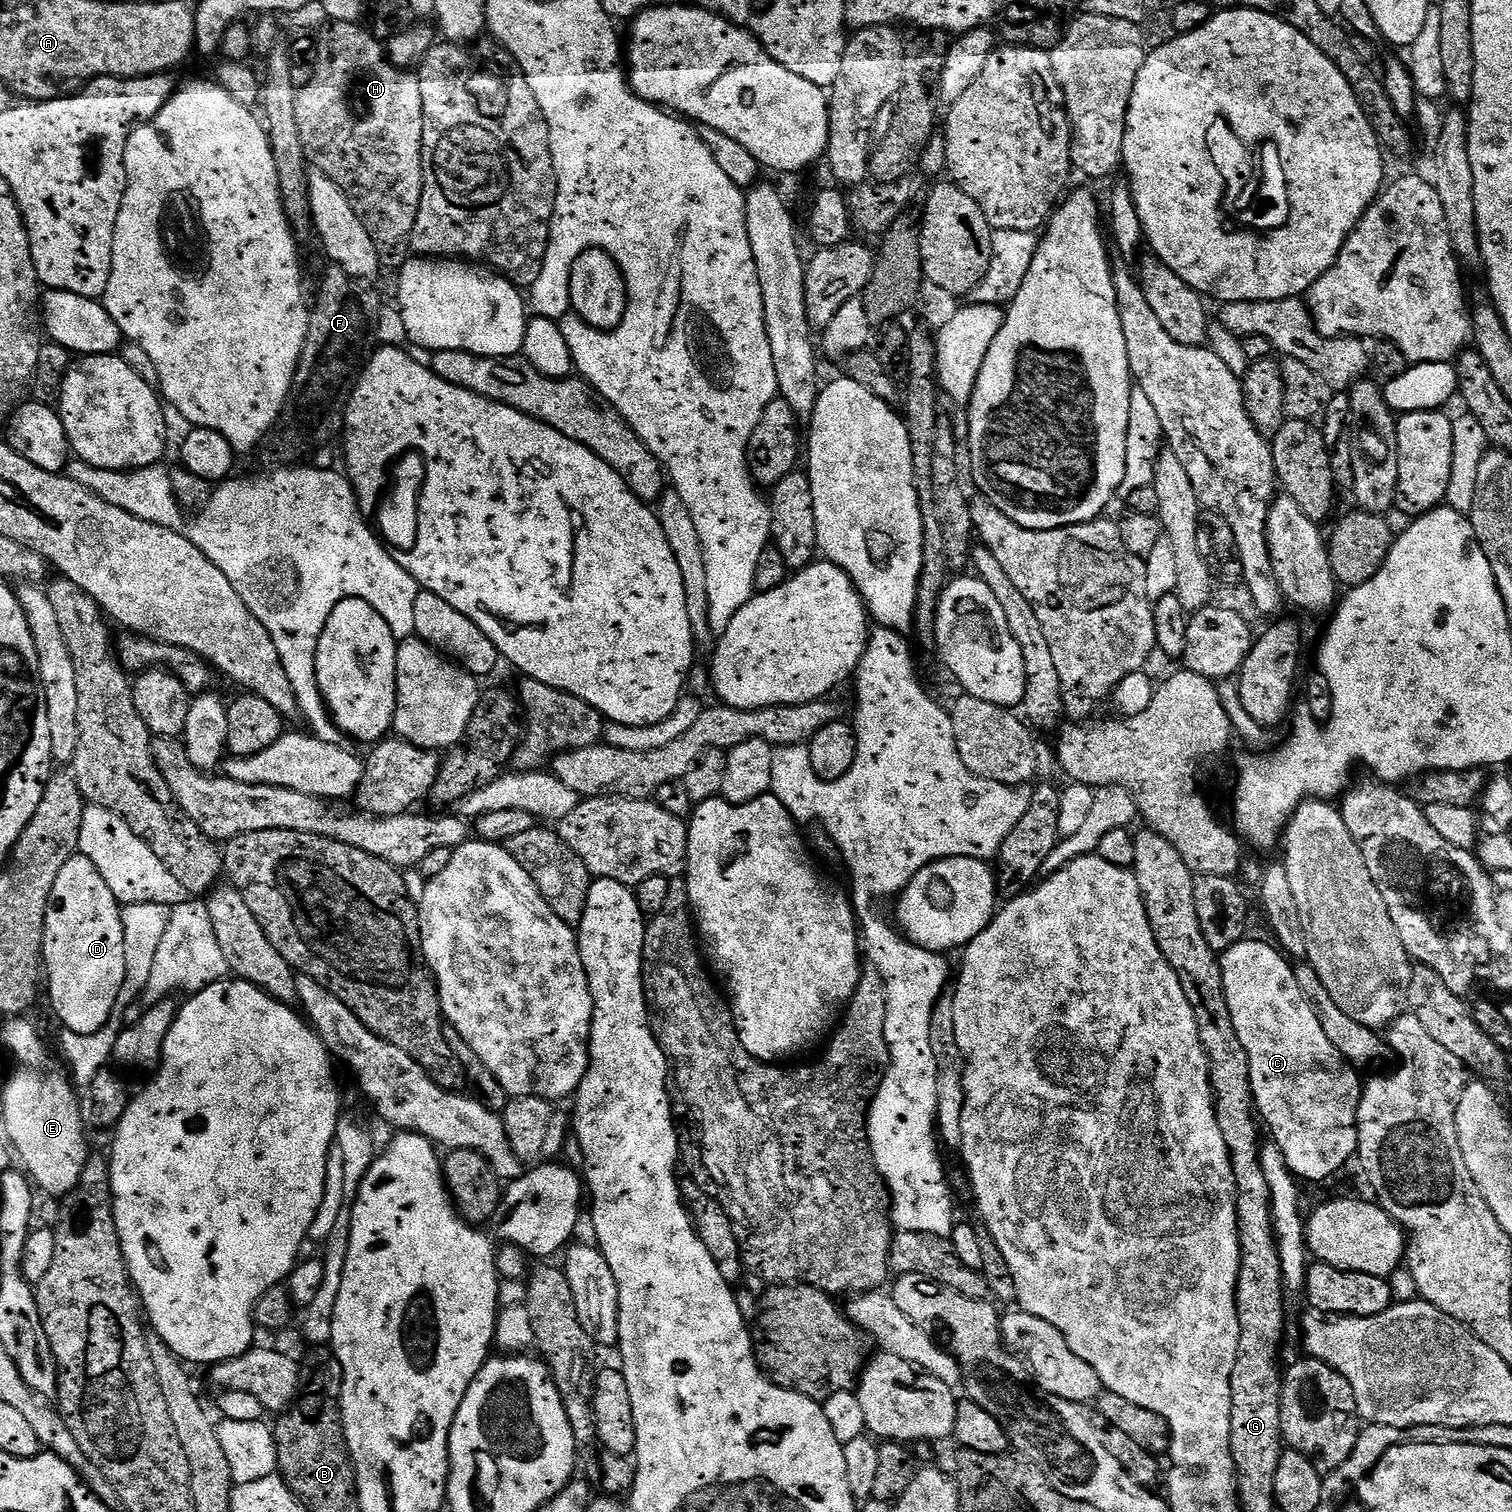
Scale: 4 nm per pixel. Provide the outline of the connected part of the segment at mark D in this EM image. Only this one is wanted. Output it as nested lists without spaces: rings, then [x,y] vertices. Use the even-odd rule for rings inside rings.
[[[79,854],[72,856],[58,870],[45,914],[43,967],[46,969],[46,988],[52,994],[52,1008],[56,1016],[74,1036],[89,1036],[110,1018],[116,1005],[122,982],[126,978],[126,946],[122,934],[122,905],[114,898],[106,878],[98,872],[90,858]]]

